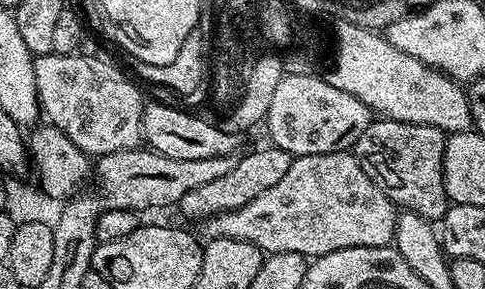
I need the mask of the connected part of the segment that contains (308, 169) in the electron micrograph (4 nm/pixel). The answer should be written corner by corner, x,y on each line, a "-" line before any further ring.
346,151
293,158
291,167
287,167
287,175
283,175
279,183
274,183
268,191
263,191
263,195
255,195
251,203
243,203
243,207
235,211
205,218
200,222
199,229
202,233
200,236
205,239
243,239
257,245
266,254
295,251
304,257
316,259
331,251
343,251
347,247
392,246
398,212
398,206
370,179
367,171
359,167
352,152

